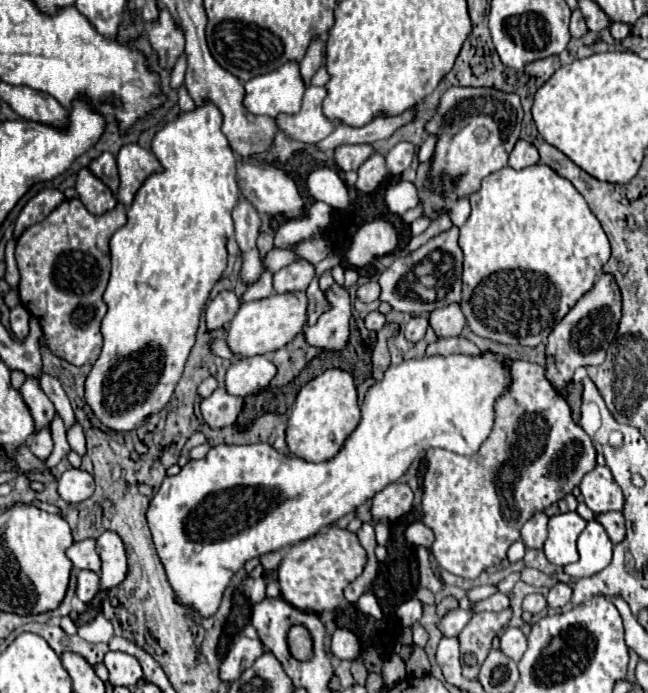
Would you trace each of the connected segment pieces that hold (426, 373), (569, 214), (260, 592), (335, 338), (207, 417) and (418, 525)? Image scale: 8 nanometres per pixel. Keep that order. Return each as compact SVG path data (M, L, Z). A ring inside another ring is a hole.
M482 352L480 356L450 354L404 360L398 366L390 366L384 378L366 392L360 424L346 438L342 450L326 462L314 464L286 456L270 444L220 444L210 448L204 460L190 460L182 466L180 474L166 476L150 500L146 520L176 602L192 608L202 618L210 618L216 614L232 576L246 560L308 540L324 526L354 512L376 492L396 482L422 450L444 448L456 454L476 454L492 430L494 400L508 388L508 366L510 360L498 362L492 352Z
M534 164L528 166L524 170L514 170L510 166L492 172L490 176L486 176L482 180L482 188L470 196L470 204L472 204L472 214L470 218L464 222L464 226L460 228L460 248L464 252L464 274L462 274L462 312L468 320L470 330L480 336L480 338L488 338L492 342L500 342L500 344L522 344L522 346L538 346L540 342L544 342L548 338L548 334L552 332L552 328L568 314L568 310L594 286L596 276L602 272L602 266L608 262L610 258L610 242L608 236L604 234L598 218L592 214L592 210L588 208L586 200L582 198L582 194L572 186L570 180L558 176L552 168L548 168L546 164Z
M248 576L248 578L246 578L244 586L246 586L246 590L248 590L252 602L262 602L262 600L264 600L266 582L268 582L266 576L260 576L260 578L250 578L250 576Z
M336 282L324 292L330 308L318 318L314 326L306 328L306 336L310 344L322 350L342 350L350 336L350 294L344 286Z
M216 388L212 396L202 400L200 408L204 422L210 428L226 428L236 422L236 416L242 410L242 398L224 392L224 388Z
M414 522L406 530L406 540L412 542L412 544L416 544L416 546L430 548L432 542L434 542L434 532L428 526L424 526L422 522Z

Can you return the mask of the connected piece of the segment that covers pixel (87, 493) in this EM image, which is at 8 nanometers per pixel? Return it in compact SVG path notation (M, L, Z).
M70 468L58 480L58 494L68 504L84 502L86 498L92 496L92 492L94 492L94 478L84 470Z

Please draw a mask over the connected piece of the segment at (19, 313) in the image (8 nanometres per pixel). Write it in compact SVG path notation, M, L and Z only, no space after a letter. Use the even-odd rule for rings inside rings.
M22 304L10 310L10 328L18 340L24 340L28 336L28 318L30 314Z

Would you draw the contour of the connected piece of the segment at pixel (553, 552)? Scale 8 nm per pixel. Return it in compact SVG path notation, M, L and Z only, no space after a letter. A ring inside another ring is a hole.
M578 512L556 514L548 522L548 538L544 542L544 554L554 566L566 566L578 560L576 540L586 528L586 520Z

